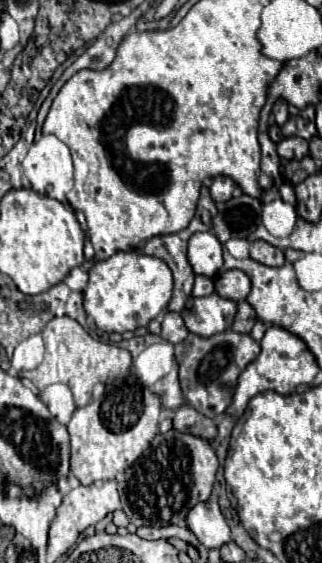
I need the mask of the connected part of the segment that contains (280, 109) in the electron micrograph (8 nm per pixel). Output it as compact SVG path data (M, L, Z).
M276 100L276 104L272 106L272 114L274 114L276 126L284 126L284 122L288 120L288 104L282 100Z

